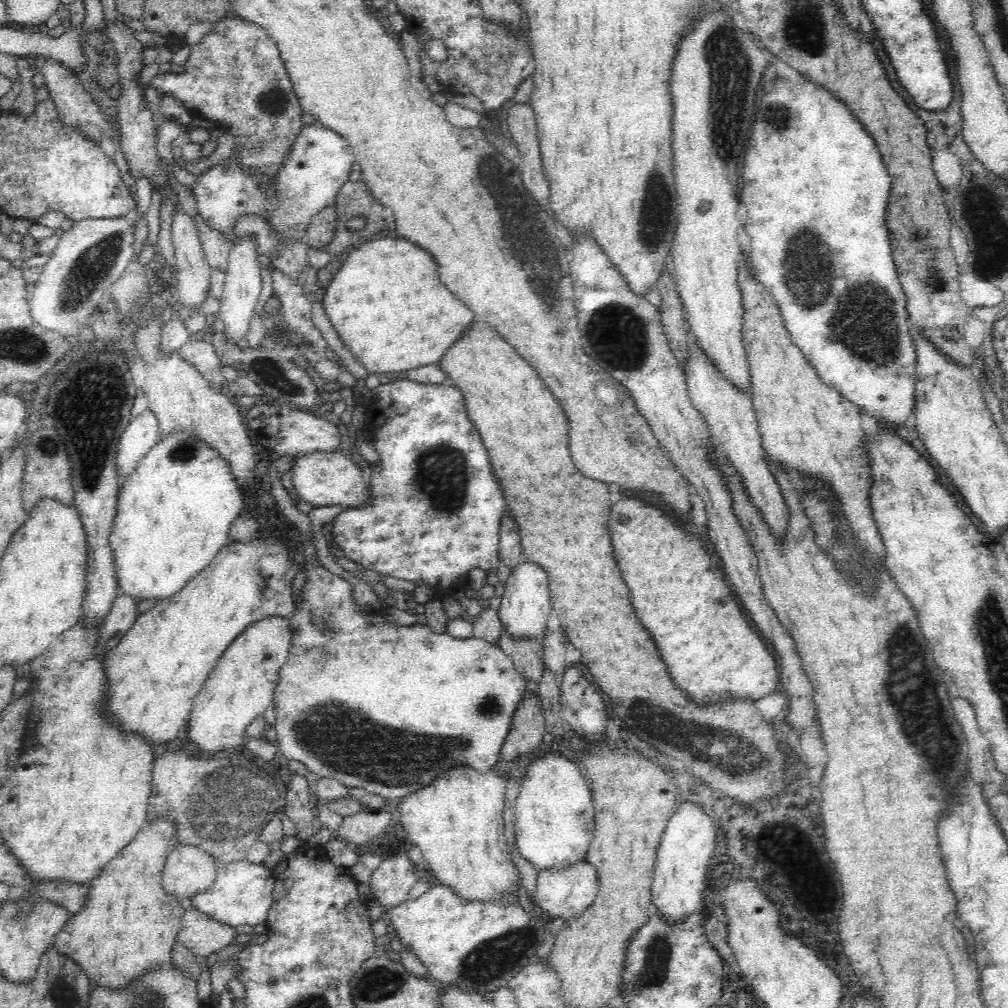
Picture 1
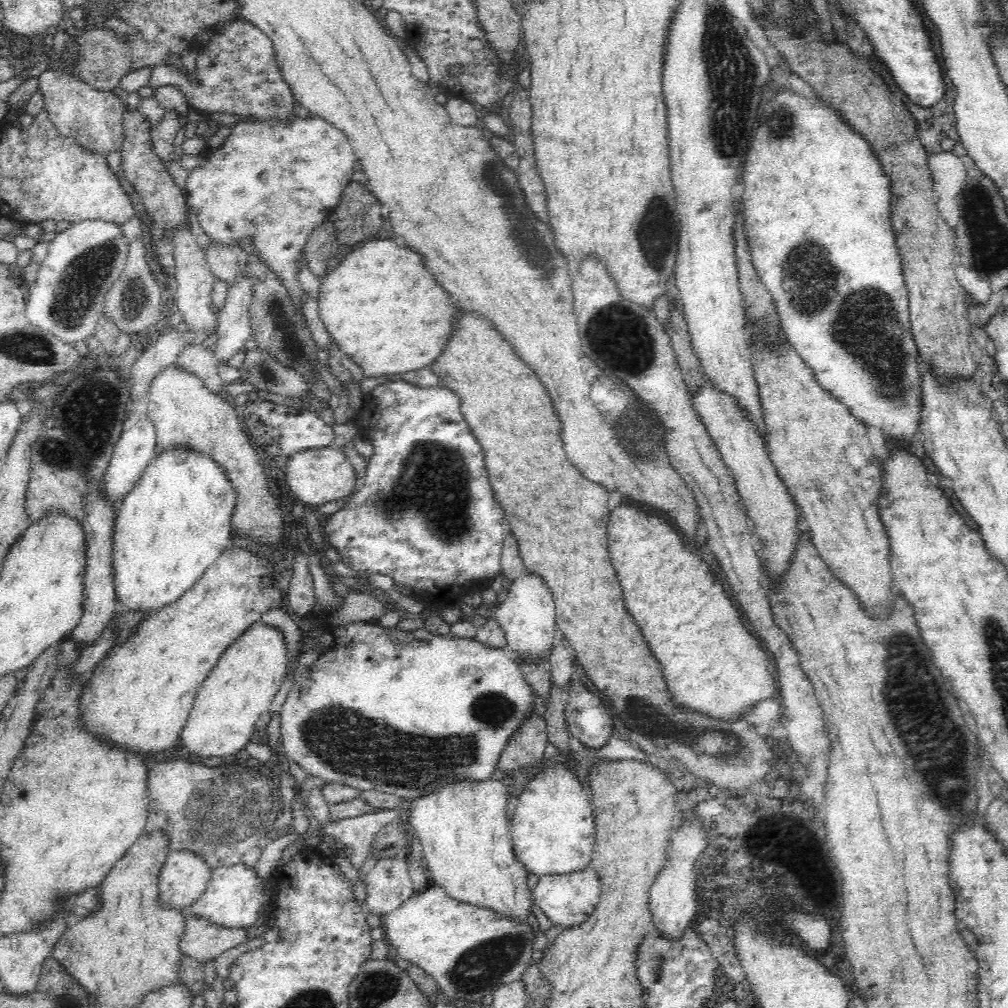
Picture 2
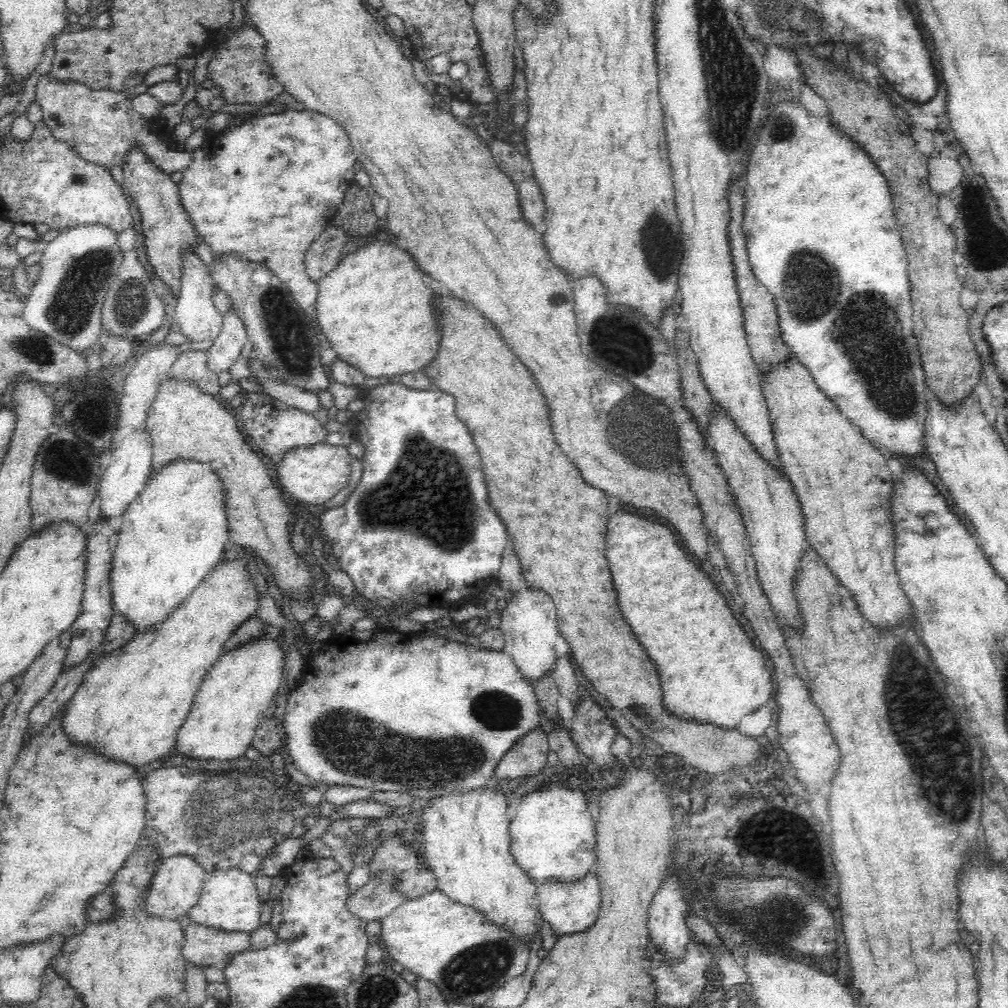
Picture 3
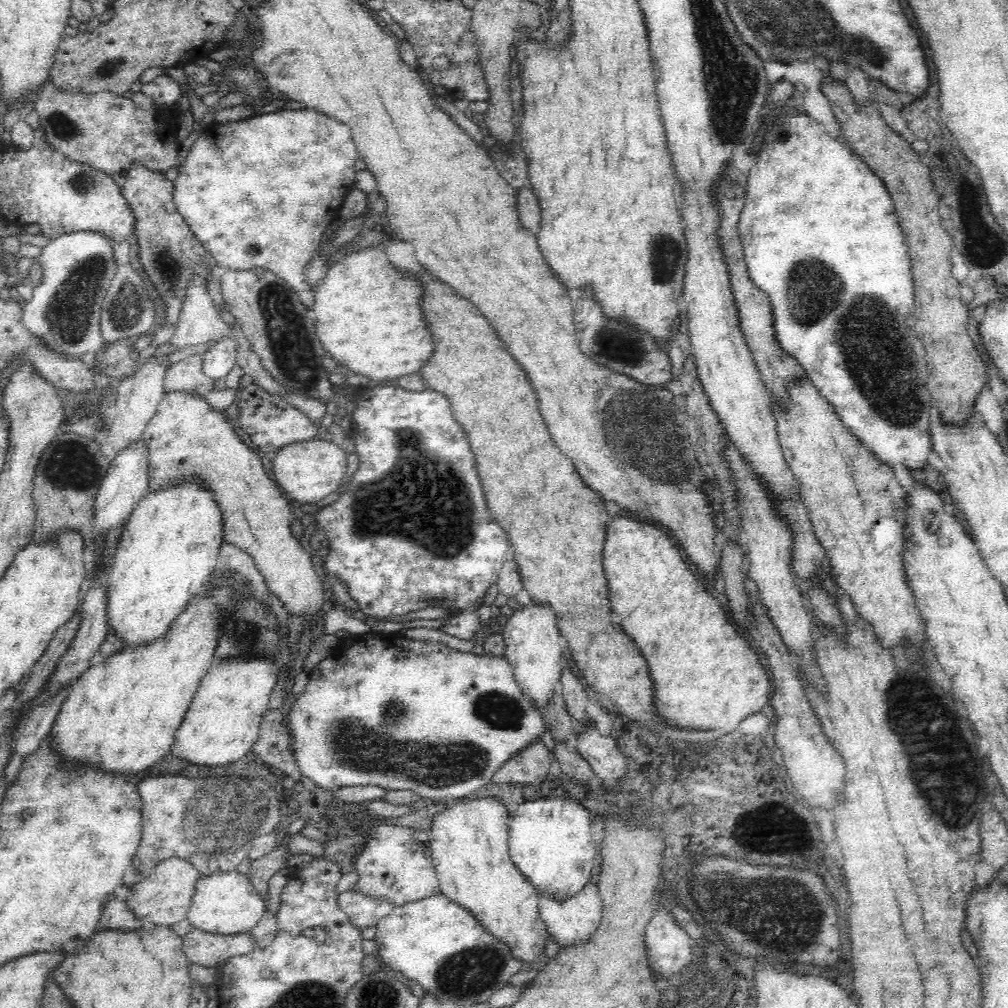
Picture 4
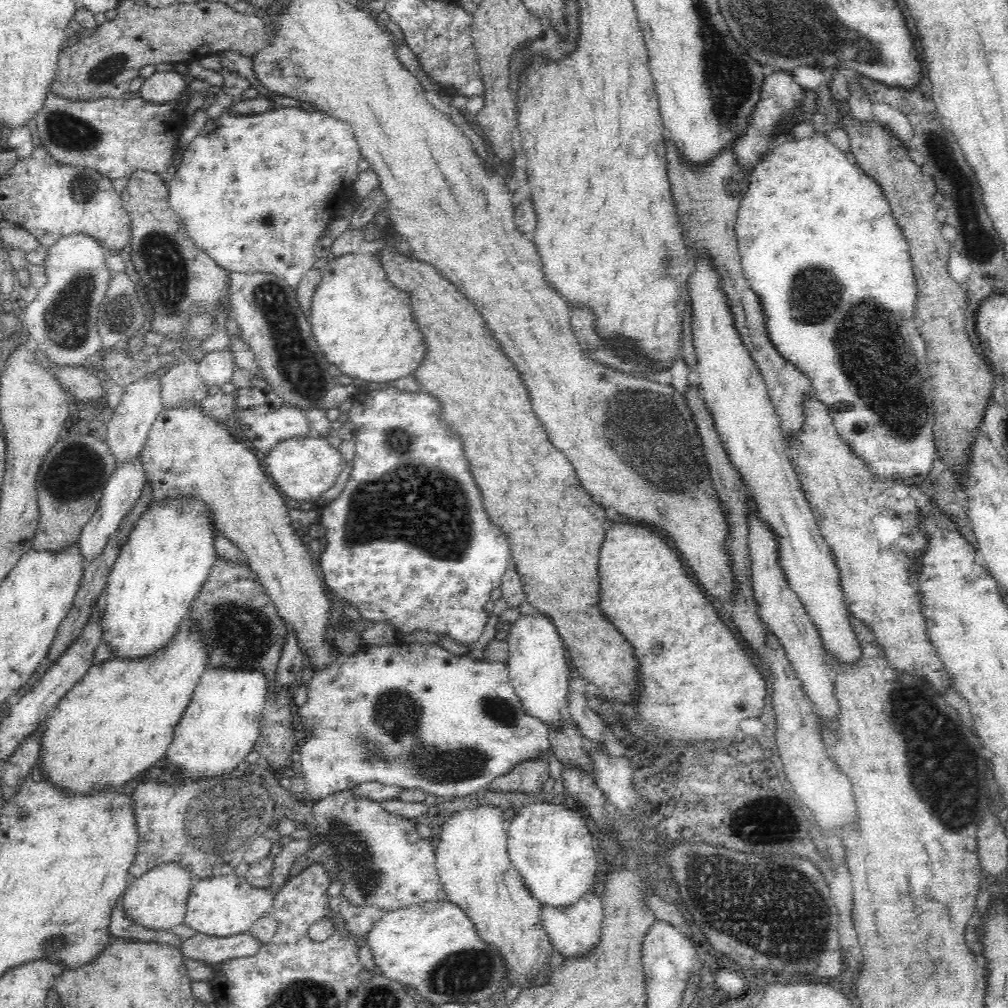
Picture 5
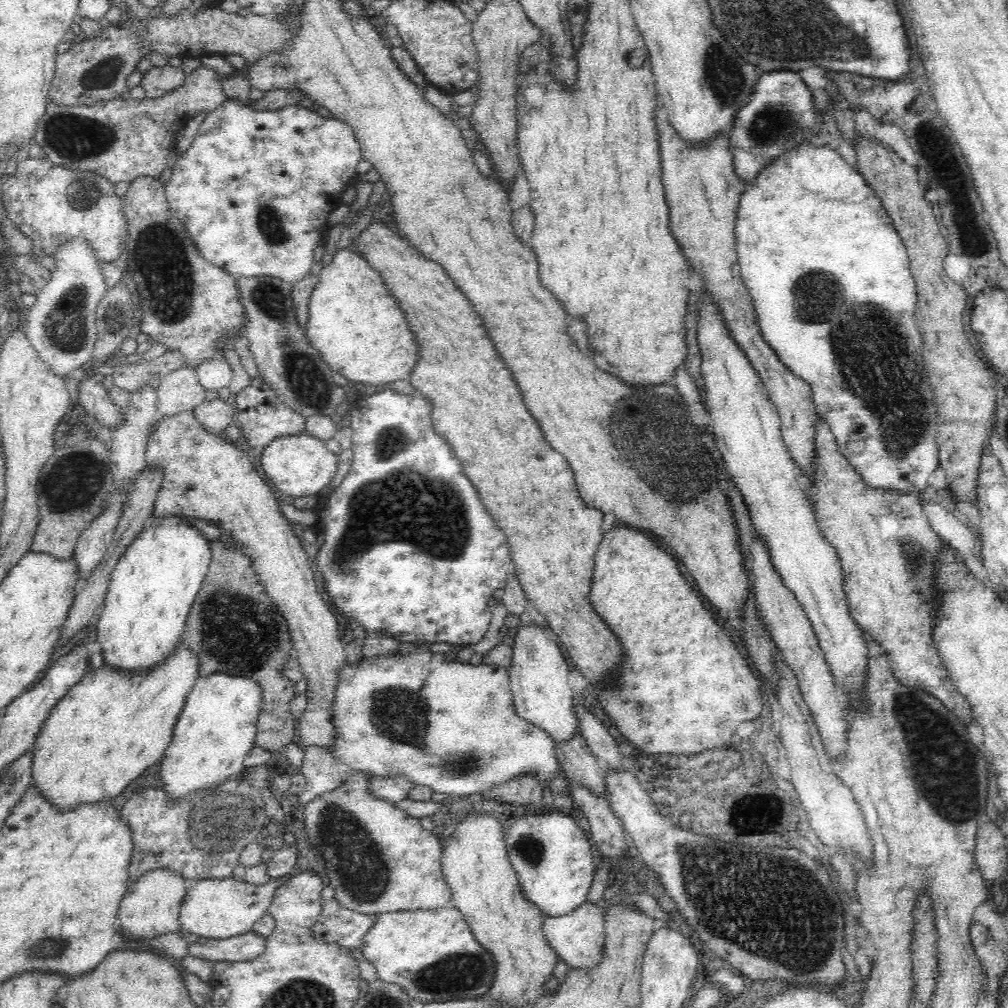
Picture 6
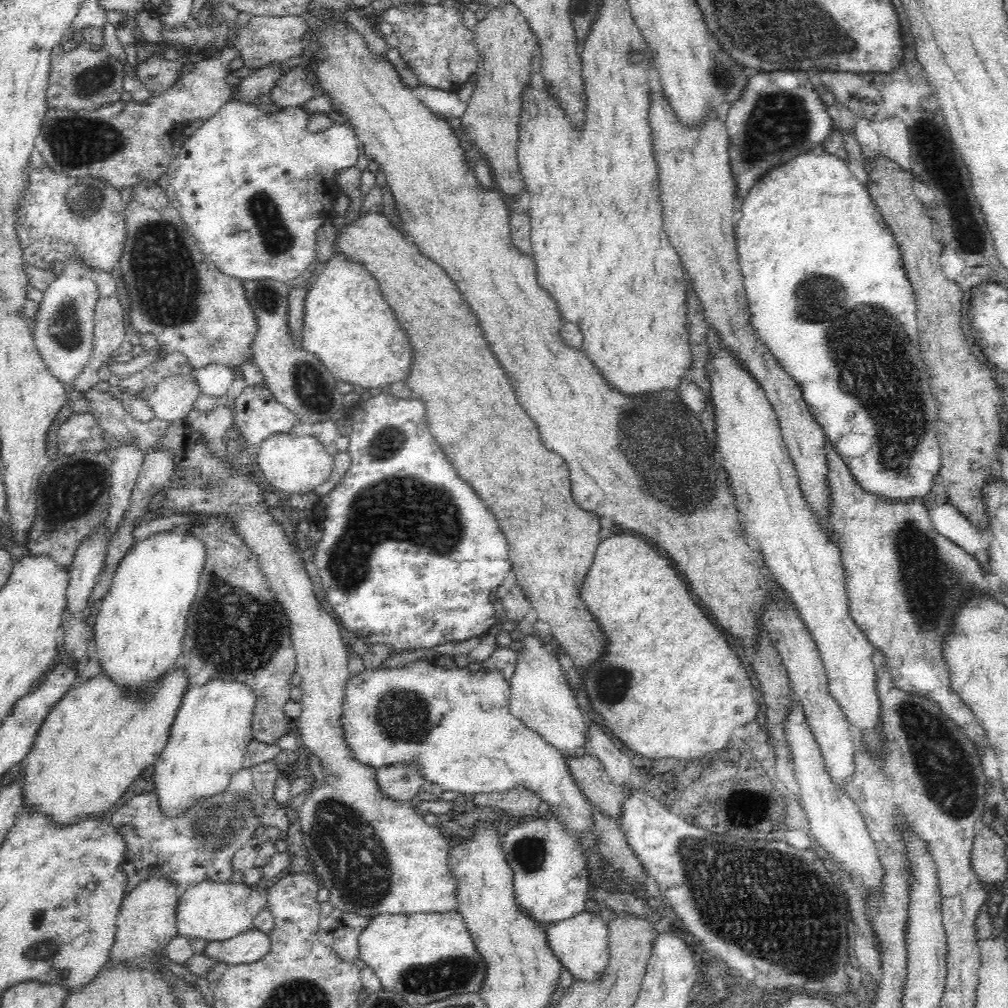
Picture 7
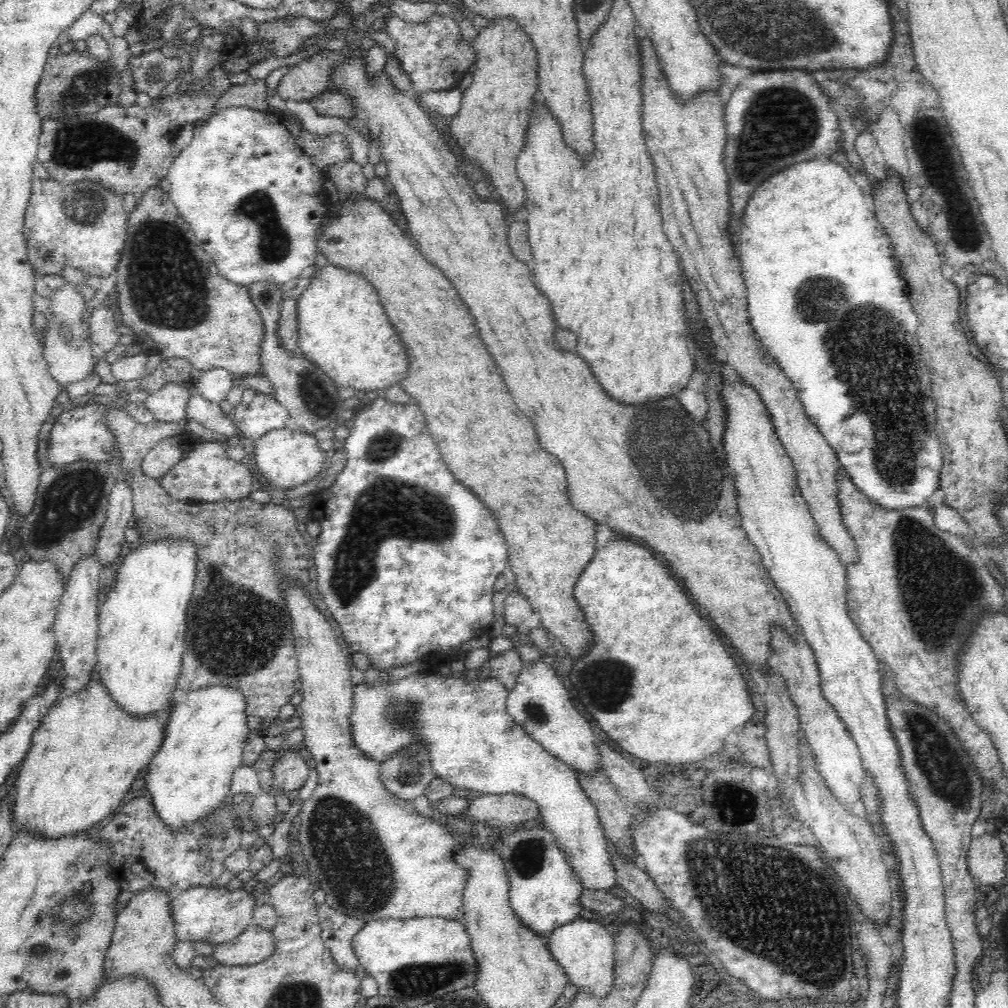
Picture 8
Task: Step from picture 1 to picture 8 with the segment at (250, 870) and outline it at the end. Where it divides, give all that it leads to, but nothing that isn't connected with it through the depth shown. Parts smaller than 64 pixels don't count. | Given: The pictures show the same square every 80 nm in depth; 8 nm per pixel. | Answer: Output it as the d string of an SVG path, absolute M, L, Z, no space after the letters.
M202 885L189 888L172 901L172 915L178 940L208 942L212 945L236 939L252 924L254 909L258 906L253 898L240 886L236 890L224 887Z

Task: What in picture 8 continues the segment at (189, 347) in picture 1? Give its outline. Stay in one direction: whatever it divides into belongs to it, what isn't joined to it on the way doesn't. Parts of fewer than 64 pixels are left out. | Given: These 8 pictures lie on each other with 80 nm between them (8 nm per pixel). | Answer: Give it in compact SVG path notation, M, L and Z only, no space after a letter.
M170 381L156 392L150 393L144 406L153 413L156 420L176 422L185 418L188 402L195 392L194 386Z

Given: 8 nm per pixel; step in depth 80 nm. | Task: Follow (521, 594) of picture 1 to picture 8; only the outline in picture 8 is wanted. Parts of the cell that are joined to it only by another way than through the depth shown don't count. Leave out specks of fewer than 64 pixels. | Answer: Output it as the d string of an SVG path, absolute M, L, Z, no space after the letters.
M544 658L528 664L523 662L513 688L506 702L507 712L516 723L525 728L526 733L548 749L552 755L558 756L566 765L580 771L591 771L600 767L595 747L594 734L586 718L574 708L570 694L562 680L550 663Z

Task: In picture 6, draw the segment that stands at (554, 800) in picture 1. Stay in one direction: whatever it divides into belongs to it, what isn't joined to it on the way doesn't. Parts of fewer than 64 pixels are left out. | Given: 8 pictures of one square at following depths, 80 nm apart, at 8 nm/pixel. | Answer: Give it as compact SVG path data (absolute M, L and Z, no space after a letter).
M541 806L535 809L534 814L507 819L506 852L526 899L538 905L543 915L564 916L586 900L598 870L598 855L586 825L575 814L562 814Z

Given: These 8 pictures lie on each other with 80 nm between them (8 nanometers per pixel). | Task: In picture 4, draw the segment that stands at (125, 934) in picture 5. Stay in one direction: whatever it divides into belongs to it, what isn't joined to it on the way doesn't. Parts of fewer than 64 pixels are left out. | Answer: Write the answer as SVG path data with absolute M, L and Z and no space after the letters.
M120 893L110 895L103 904L98 917L98 929L126 930L126 928L140 928L141 922L128 908L124 897Z

